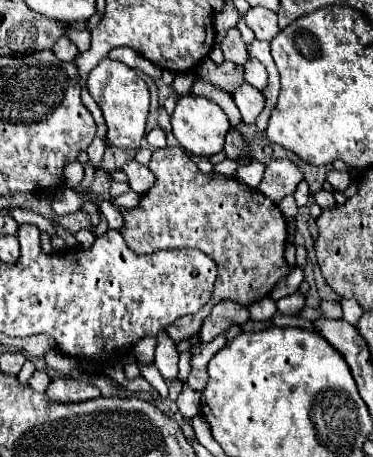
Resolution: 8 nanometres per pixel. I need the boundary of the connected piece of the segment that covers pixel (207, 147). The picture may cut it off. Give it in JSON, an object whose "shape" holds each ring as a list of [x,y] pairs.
{"shape":[[[187,94],[177,100],[175,112],[171,114],[171,126],[173,126],[175,138],[187,152],[197,154],[197,156],[211,156],[211,154],[217,154],[223,150],[225,134],[229,130],[229,120],[227,120],[225,112],[209,98]]]}

